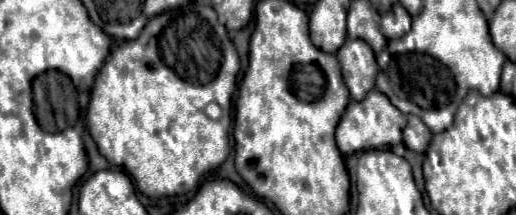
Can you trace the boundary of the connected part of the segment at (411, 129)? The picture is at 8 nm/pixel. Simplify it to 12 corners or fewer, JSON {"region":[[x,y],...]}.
{"region":[[409,114],[403,142],[409,150],[427,152],[431,132],[419,116]]}

